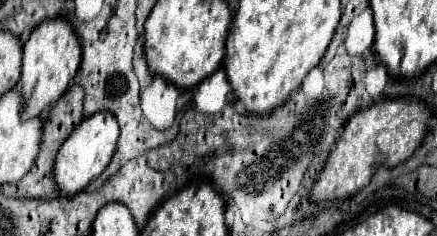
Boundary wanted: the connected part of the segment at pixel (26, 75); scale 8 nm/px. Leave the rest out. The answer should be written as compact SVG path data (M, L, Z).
M54 18L42 22L24 44L24 58L22 58L22 78L20 78L20 94L26 104L26 116L36 118L44 116L48 108L68 90L72 78L78 72L82 60L82 48L78 34L64 18Z

